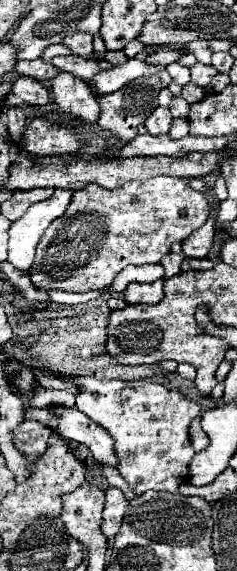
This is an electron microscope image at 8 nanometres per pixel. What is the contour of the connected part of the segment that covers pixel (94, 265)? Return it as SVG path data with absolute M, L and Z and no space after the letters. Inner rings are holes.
M158 177L142 183L124 183L118 189L104 189L94 183L74 191L70 207L66 213L46 229L38 247L36 259L30 267L30 279L38 289L60 289L84 293L92 289L102 289L112 283L114 275L128 265L160 263L160 259L170 251L172 243L184 241L192 231L200 229L210 215L208 201L202 193L194 191L186 181L178 177Z

